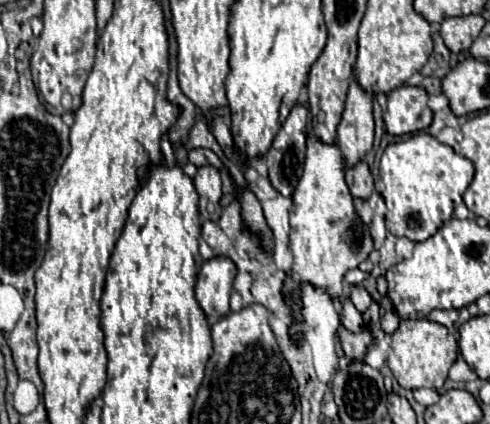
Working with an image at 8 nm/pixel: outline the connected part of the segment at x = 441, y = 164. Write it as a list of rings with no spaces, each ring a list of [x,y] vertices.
[[[420,131],[410,135],[404,142],[390,144],[384,150],[380,160],[380,176],[384,182],[382,196],[388,208],[386,228],[394,236],[406,236],[412,242],[424,242],[452,218],[454,200],[462,200],[474,178],[474,166],[450,146],[440,144],[434,136]]]

